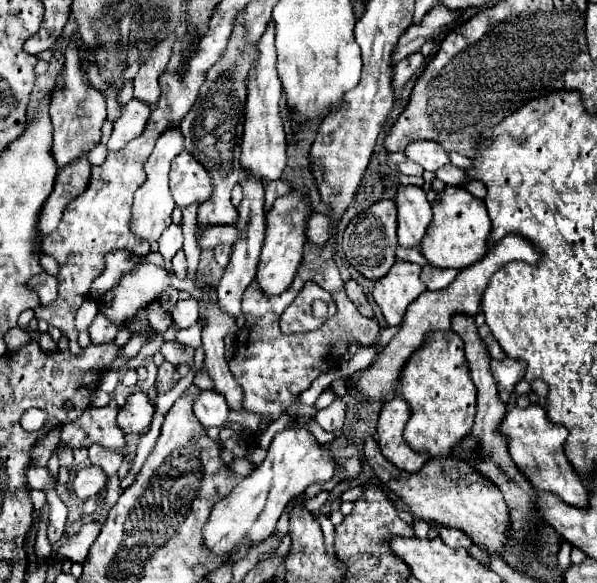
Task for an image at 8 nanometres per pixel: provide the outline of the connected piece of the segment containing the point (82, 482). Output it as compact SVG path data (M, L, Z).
M89 466L85 470L79 470L71 482L71 494L79 500L87 500L99 494L99 490L105 486L107 476L99 466Z

